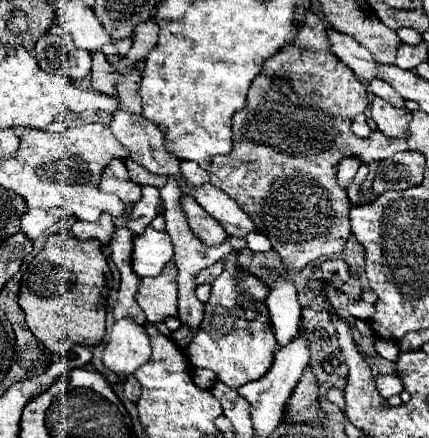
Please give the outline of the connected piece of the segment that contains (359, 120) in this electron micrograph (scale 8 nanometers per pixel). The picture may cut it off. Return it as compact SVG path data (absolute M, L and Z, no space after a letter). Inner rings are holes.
M361 113L361 115L357 115L355 119L353 119L353 125L351 125L351 131L357 135L357 137L369 137L371 135L371 129L369 129L369 125L367 125L367 117Z

